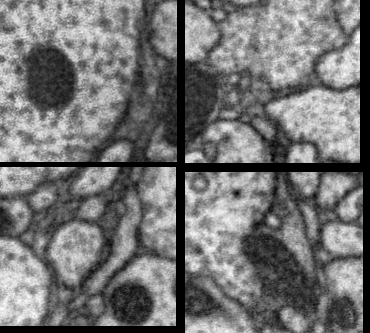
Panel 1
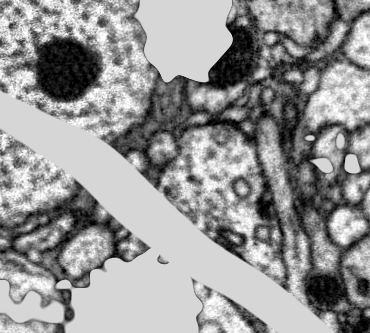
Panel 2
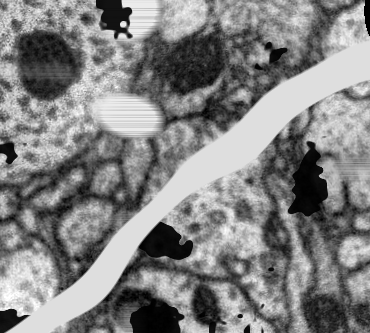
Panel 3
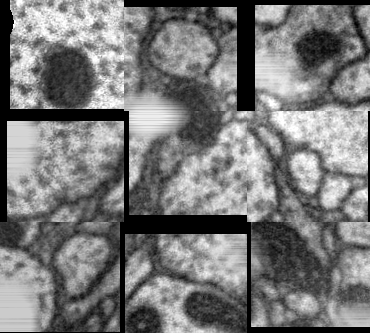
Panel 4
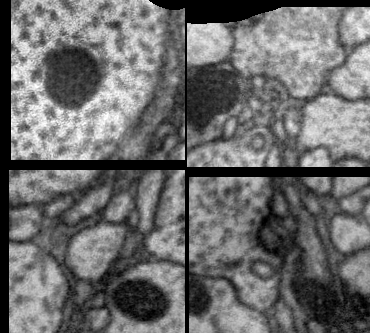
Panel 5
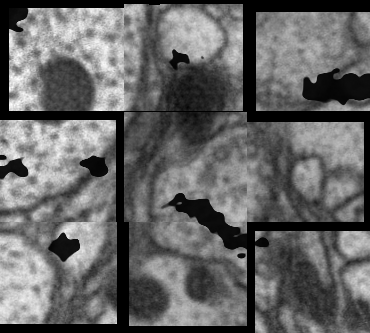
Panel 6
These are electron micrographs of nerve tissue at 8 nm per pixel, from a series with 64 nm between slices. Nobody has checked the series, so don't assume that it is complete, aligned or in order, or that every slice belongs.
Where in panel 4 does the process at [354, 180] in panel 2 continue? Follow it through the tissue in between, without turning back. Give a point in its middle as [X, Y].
[358, 205]

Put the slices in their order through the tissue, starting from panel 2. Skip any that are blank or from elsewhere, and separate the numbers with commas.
2, 3, 5, 6, 1, 4

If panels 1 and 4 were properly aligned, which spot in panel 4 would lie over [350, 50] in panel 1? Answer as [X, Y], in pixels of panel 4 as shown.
[365, 61]

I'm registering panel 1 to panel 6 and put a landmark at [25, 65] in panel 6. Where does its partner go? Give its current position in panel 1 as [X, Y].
[7, 52]

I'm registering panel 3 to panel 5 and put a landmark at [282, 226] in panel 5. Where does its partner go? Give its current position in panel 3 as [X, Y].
[292, 236]

